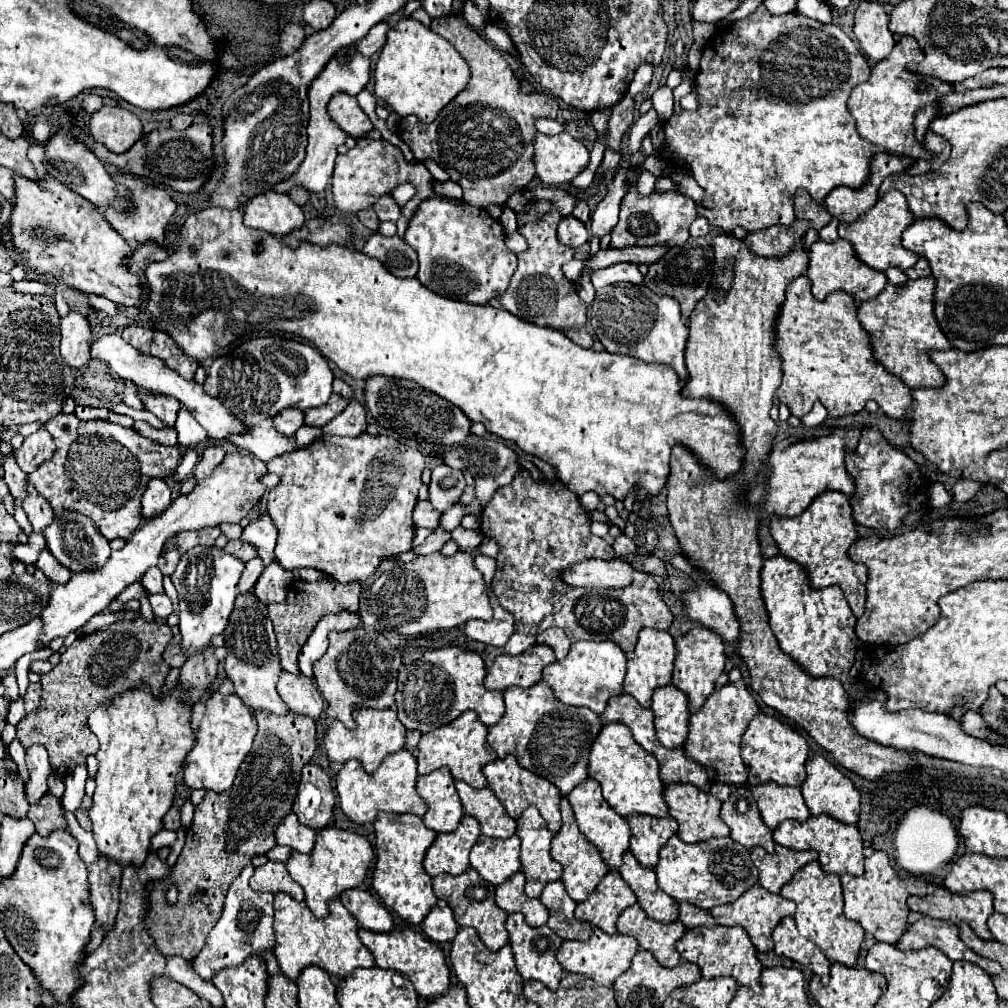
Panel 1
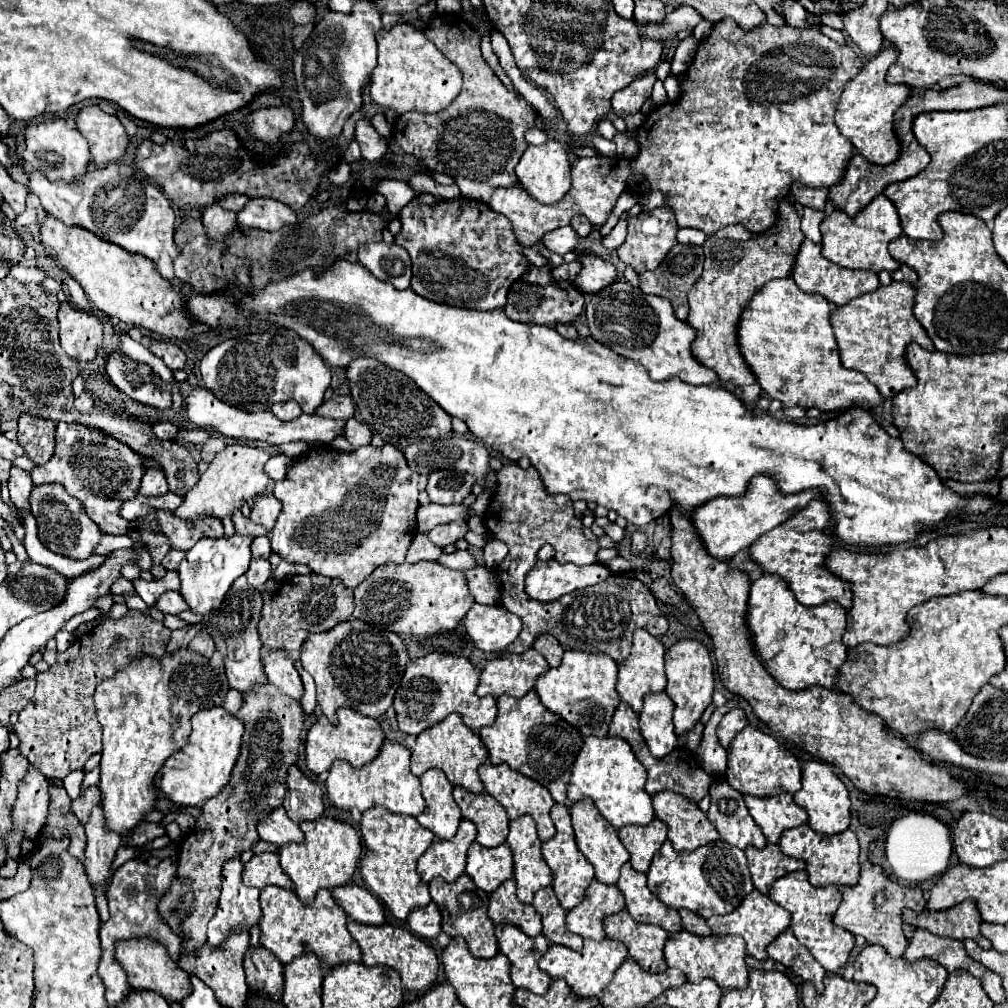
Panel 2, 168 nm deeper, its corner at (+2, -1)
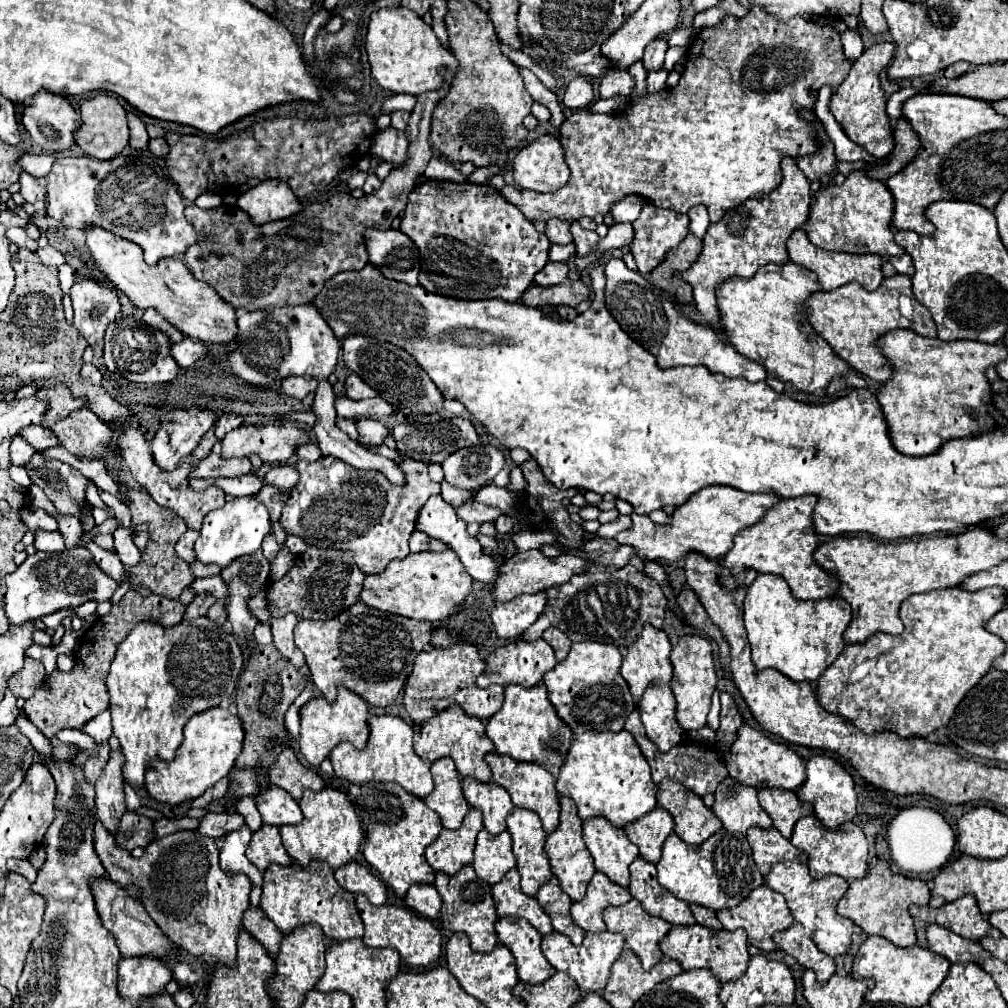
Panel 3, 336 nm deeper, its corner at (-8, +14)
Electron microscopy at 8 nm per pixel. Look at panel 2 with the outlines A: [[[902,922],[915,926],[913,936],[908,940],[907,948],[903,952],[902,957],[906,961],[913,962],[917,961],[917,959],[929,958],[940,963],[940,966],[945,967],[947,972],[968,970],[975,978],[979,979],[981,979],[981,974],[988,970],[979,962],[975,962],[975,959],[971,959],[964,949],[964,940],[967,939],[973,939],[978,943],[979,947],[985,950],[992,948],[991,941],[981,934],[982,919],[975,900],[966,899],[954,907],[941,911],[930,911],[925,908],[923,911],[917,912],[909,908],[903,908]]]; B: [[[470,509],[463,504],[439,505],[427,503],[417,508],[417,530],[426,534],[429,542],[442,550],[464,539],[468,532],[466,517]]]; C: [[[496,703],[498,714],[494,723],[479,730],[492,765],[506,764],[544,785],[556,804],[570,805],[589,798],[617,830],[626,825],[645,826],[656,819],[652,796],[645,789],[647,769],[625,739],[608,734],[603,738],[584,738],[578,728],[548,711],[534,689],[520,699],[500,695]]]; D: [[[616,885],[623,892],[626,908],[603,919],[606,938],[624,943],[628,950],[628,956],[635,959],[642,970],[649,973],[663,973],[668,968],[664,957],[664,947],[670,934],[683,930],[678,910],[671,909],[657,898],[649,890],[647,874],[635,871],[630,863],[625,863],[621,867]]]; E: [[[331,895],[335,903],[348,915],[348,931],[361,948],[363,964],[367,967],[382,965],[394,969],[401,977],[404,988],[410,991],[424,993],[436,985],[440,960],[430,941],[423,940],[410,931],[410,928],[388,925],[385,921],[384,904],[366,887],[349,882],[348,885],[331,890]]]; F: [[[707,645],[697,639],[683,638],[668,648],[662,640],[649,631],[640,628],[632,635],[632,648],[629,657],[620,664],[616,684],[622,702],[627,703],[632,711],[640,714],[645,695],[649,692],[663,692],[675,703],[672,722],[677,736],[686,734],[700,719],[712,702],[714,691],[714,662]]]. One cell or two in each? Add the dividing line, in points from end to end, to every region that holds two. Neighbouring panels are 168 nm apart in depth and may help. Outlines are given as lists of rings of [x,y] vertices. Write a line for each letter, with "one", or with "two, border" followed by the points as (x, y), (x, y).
A: two, border (915, 928), (922, 927), (943, 937), (961, 938), (963, 940)
B: two, border (464, 520), (438, 524), (426, 534)
C: two, border (584, 738), (570, 769), (570, 779), (566, 786), (568, 804)
D: two, border (626, 907), (628, 913), (638, 922), (656, 924), (670, 933)
E: two, border (349, 920), (352, 919), (357, 922), (373, 925), (385, 923)
F: two, border (666, 648), (663, 658), (666, 678), (665, 690)

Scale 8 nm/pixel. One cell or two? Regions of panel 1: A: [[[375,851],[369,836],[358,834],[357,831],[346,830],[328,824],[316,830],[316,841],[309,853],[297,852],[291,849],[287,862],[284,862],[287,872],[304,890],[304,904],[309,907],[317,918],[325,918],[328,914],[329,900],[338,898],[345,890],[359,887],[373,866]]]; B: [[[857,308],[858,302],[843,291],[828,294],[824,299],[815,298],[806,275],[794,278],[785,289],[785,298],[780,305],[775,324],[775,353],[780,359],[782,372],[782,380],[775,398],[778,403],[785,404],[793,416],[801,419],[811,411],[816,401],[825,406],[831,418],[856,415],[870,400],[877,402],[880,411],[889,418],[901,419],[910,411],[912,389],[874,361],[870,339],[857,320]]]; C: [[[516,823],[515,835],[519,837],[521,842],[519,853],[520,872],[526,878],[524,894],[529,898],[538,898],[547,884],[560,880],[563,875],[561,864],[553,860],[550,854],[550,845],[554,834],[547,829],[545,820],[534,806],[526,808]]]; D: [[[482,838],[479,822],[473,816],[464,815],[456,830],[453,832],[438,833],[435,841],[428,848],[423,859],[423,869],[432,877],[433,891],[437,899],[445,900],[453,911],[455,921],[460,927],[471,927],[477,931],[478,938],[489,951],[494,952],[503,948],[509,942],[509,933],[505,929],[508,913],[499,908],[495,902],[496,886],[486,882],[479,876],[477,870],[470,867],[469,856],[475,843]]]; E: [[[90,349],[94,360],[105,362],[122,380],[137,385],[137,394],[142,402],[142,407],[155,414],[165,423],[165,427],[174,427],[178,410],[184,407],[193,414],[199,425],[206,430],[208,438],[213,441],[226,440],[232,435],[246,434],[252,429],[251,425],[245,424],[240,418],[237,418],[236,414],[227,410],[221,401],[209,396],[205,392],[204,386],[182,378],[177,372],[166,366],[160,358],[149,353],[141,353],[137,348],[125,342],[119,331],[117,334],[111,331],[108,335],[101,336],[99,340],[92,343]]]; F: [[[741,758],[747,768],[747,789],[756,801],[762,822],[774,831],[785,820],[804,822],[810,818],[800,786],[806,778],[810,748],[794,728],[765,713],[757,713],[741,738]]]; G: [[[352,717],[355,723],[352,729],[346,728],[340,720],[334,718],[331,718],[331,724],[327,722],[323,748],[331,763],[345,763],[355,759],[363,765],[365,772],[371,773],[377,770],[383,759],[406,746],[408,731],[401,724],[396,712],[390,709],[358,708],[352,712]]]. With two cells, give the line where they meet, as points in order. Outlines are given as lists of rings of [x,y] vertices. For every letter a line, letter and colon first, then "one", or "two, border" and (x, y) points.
A: one
B: one
C: one
D: two, border (469, 866), (465, 871), (456, 875), (442, 872), (432, 877)
E: two, border (138, 389), (142, 388), (149, 392), (155, 391), (172, 396), (182, 406)
F: two, border (747, 785), (774, 781), (780, 785), (786, 784), (799, 787)
G: one

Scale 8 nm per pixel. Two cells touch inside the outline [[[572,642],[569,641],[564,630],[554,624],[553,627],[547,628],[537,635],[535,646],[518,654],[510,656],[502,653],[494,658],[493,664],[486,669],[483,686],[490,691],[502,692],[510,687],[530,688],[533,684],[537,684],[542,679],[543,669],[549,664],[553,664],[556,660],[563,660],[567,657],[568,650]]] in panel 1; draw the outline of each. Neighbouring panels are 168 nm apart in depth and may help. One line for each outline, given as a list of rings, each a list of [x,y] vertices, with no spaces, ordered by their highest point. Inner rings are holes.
[[[554,624],[553,627],[547,628],[537,635],[536,644],[550,646],[553,649],[553,653],[555,653],[556,660],[563,660],[567,657],[572,642],[569,641],[564,630]]]
[[[535,643],[517,656],[502,653],[486,669],[483,686],[502,693],[510,687],[530,688],[542,679],[543,669],[553,662],[556,662],[555,653],[545,644]]]

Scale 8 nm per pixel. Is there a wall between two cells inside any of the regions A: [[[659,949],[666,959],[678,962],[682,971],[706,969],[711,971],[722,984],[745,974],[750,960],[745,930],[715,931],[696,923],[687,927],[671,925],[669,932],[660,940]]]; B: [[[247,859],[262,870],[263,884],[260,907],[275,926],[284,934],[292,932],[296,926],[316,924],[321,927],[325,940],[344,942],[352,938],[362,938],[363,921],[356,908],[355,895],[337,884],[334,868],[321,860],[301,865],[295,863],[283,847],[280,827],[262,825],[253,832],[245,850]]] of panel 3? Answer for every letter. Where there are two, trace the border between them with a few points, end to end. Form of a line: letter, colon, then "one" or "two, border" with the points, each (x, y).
A: one
B: two, border (294, 861), (284, 866), (274, 862), (262, 871)

